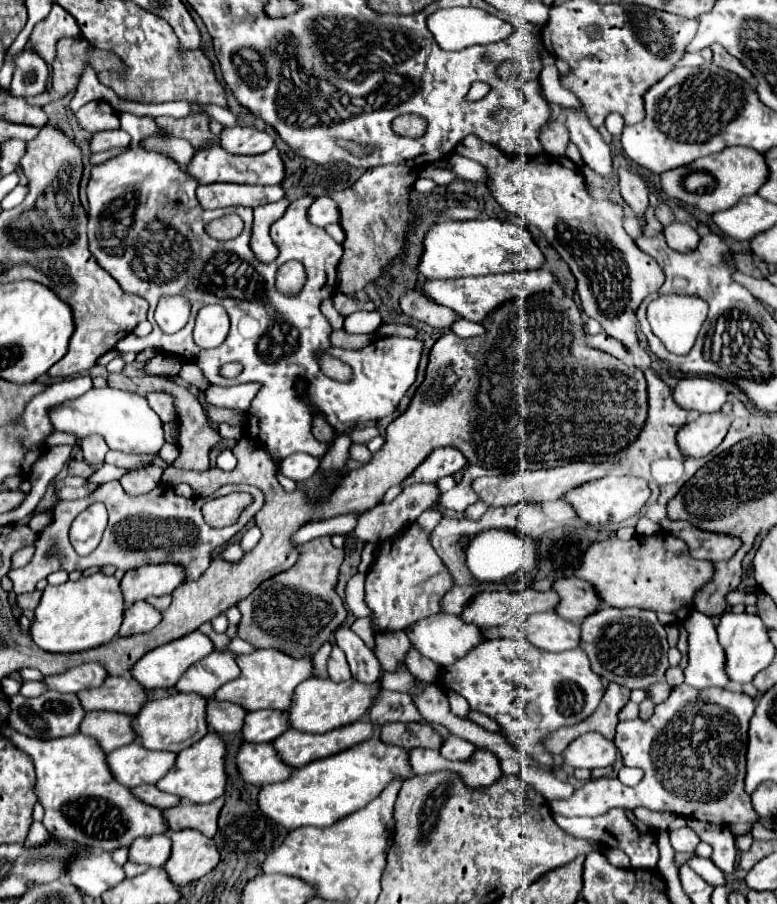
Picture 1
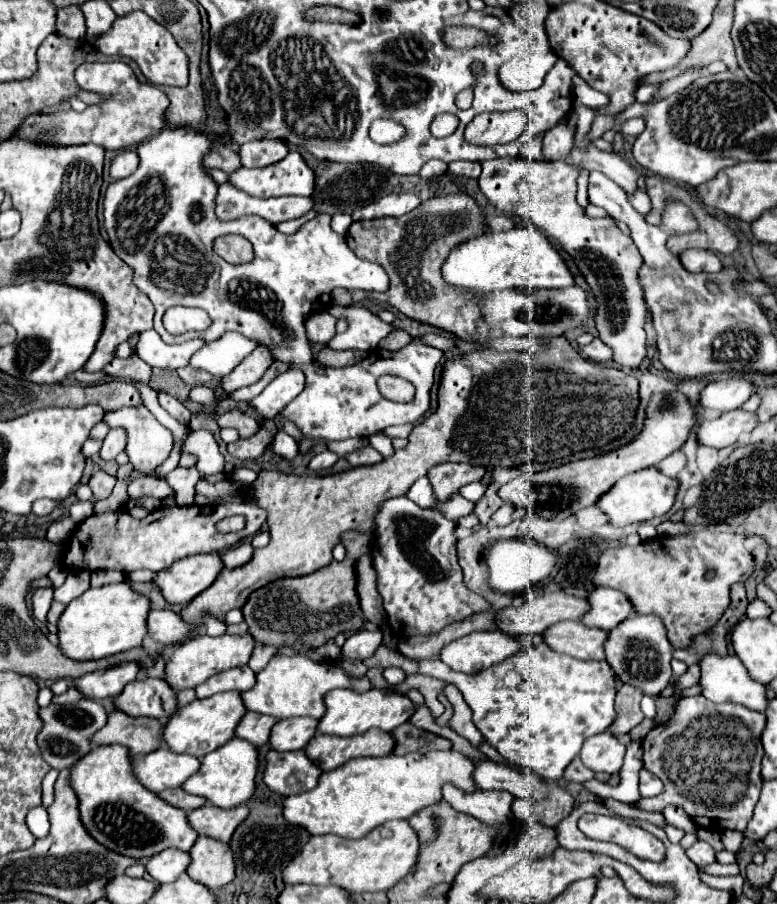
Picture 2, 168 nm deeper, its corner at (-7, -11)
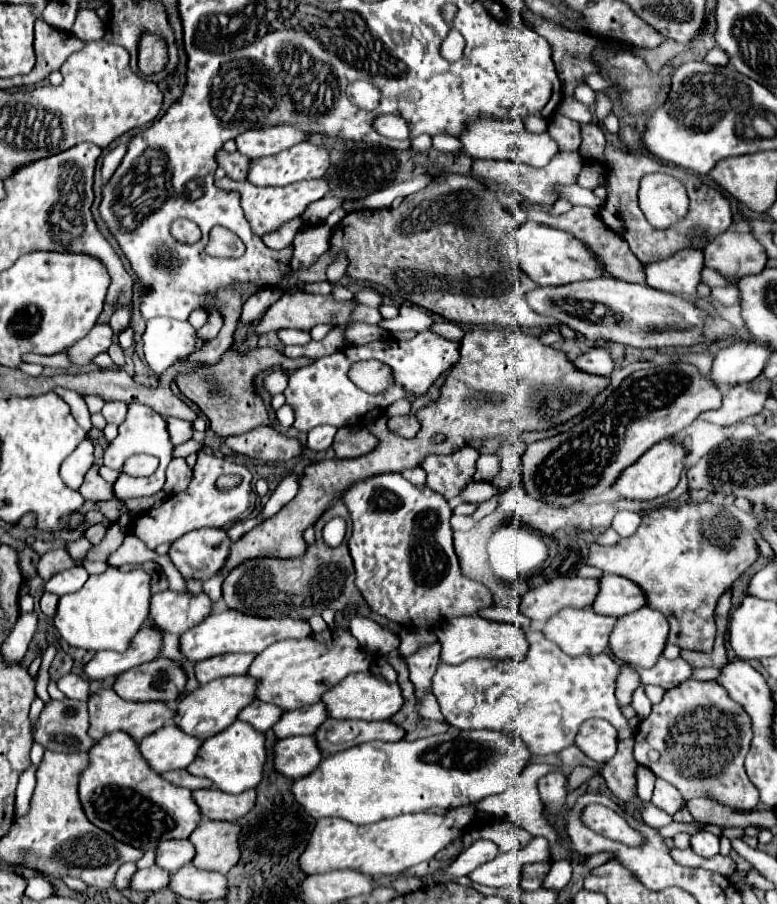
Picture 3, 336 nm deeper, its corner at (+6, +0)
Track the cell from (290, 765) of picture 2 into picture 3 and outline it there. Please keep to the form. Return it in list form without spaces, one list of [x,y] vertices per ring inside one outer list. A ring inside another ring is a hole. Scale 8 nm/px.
[[[313,735],[279,739],[273,747],[273,753],[275,753],[273,759],[275,771],[289,779],[305,777],[321,763],[321,753],[315,745]]]

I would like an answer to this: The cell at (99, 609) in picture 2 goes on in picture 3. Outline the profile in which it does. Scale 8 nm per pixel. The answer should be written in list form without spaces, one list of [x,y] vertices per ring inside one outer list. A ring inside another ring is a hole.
[[[107,565],[105,573],[91,575],[79,591],[59,599],[53,625],[59,637],[71,647],[81,647],[87,651],[123,651],[129,647],[129,641],[147,619],[149,599],[149,575],[143,569],[123,573],[117,567]]]

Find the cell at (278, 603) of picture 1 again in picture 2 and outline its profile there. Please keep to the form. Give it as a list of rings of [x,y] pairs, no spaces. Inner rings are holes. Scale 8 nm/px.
[[[350,530],[344,534],[346,560],[332,562],[308,576],[280,578],[252,592],[242,606],[244,622],[258,644],[276,648],[302,642],[310,648],[320,648],[340,632],[358,632],[364,624],[360,598],[356,592],[356,562],[372,550],[372,534]]]

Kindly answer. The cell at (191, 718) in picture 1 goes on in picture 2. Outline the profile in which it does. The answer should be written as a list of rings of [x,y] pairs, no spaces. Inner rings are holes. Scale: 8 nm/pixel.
[[[224,692],[214,694],[204,700],[194,700],[192,704],[180,708],[164,726],[164,742],[172,752],[192,754],[196,758],[204,758],[212,750],[224,746],[228,740],[234,738],[234,730],[238,720],[248,712],[244,702],[240,700],[240,692]]]

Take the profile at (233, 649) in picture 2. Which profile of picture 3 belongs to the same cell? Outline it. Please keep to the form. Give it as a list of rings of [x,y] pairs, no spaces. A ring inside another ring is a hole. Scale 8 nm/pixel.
[[[229,609],[219,615],[211,613],[205,621],[183,633],[179,639],[179,651],[187,661],[205,661],[223,653],[261,653],[279,639],[303,639],[307,635],[311,635],[307,621],[271,621],[261,617],[247,617]]]

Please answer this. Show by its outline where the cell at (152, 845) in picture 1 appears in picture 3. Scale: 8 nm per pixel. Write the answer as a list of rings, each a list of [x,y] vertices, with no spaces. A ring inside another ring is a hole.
[[[187,839],[161,841],[159,847],[155,849],[155,865],[175,873],[175,869],[187,865],[193,855],[195,855],[195,847]]]

